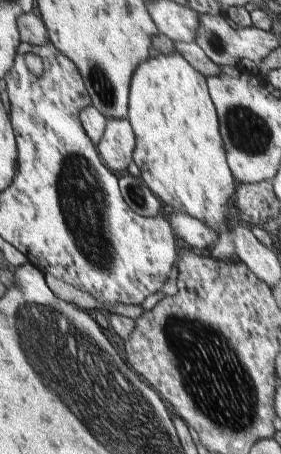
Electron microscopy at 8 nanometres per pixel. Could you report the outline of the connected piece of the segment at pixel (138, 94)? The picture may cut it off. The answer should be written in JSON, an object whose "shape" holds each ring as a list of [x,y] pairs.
{"shape":[[[181,53],[159,54],[139,65],[139,69],[135,71],[130,87],[130,112],[127,118],[134,126],[138,139],[137,149],[133,151],[133,161],[147,187],[177,212],[191,215],[221,233],[225,229],[227,216],[231,214],[229,205],[233,204],[232,207],[236,208],[238,182],[227,161],[221,121],[210,94],[208,78],[199,73]]]}

